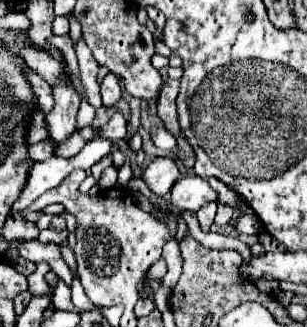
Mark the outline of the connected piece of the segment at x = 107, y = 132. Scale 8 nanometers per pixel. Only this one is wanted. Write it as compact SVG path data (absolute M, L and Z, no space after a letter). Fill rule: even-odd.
M114 113L112 119L102 125L102 127L84 127L80 131L80 135L90 141L90 139L96 139L96 137L104 137L104 139L110 139L110 141L118 141L118 139L126 138L126 119L122 117L122 113Z

